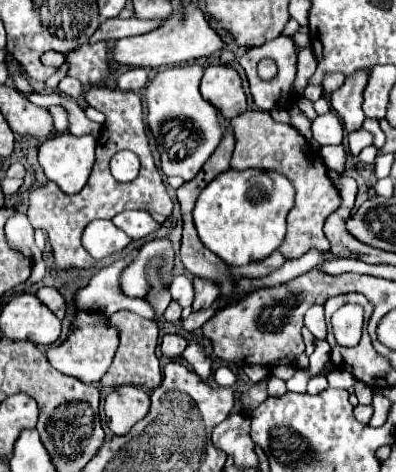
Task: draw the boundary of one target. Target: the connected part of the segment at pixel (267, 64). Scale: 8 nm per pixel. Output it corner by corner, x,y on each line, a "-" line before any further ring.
263,59
258,63
258,75
262,77
262,79
274,79
274,75
276,75
276,63
272,61
272,59

